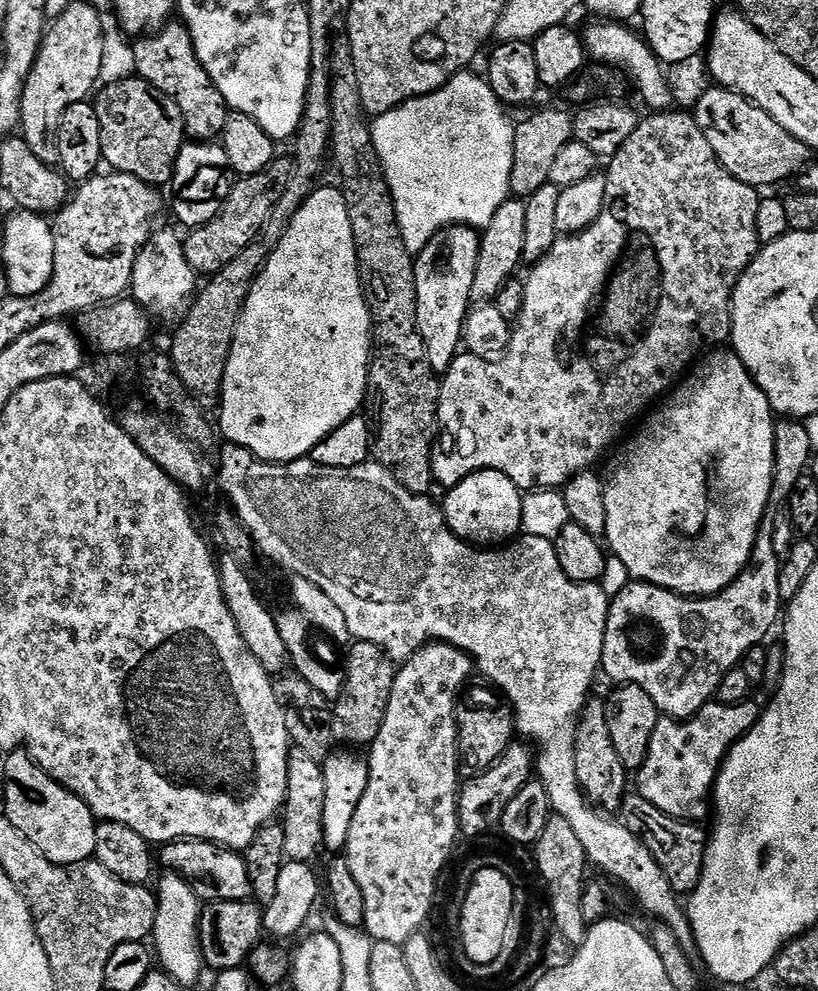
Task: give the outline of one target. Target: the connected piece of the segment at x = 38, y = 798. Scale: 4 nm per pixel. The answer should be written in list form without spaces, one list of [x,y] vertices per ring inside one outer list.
[[[20,754],[9,755],[5,760],[8,761],[4,764],[3,816],[17,827],[33,845],[35,851],[44,856],[49,863],[71,866],[81,864],[84,861],[91,861],[97,855],[96,829],[98,821],[86,806],[86,802],[82,802],[82,798],[78,798],[73,792],[66,791],[55,778],[47,776],[35,760],[25,758]]]

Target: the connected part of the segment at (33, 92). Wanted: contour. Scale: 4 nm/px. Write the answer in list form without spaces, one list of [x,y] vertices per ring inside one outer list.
[[[73,2],[61,17],[51,21],[50,27],[44,32],[40,52],[25,84],[21,102],[22,136],[29,143],[34,144],[36,140],[44,140],[47,136],[49,139],[59,128],[62,114],[66,114],[70,106],[85,103],[101,83],[104,24],[100,21],[100,13],[101,9],[95,3]]]

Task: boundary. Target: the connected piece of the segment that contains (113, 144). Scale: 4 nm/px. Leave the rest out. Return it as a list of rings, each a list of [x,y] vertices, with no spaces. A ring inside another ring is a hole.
[[[131,78],[132,80],[116,80],[113,84],[105,83],[103,87],[99,89],[98,95],[94,100],[94,107],[96,109],[96,113],[98,114],[98,126],[102,130],[102,160],[105,165],[109,164],[109,169],[115,170],[117,172],[125,172],[126,174],[130,174],[134,178],[138,178],[142,182],[146,182],[147,184],[151,184],[153,186],[161,186],[160,184],[167,185],[169,180],[172,177],[172,174],[175,170],[176,160],[179,157],[180,149],[186,143],[186,125],[184,123],[184,115],[182,114],[182,110],[176,105],[174,101],[172,101],[168,95],[162,91],[160,88],[154,87],[149,81],[142,80],[139,78]]]

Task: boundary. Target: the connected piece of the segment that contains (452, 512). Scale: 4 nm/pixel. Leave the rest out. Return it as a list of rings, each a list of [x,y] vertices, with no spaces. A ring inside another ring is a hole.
[[[489,468],[485,472],[475,472],[472,476],[466,477],[461,484],[455,484],[453,488],[447,489],[446,495],[448,497],[442,500],[444,522],[455,536],[459,536],[469,542],[480,542],[476,540],[500,540],[496,542],[508,542],[513,539],[511,536],[516,531],[518,533],[521,531],[522,510],[524,509],[522,493],[506,474],[495,472]]]

